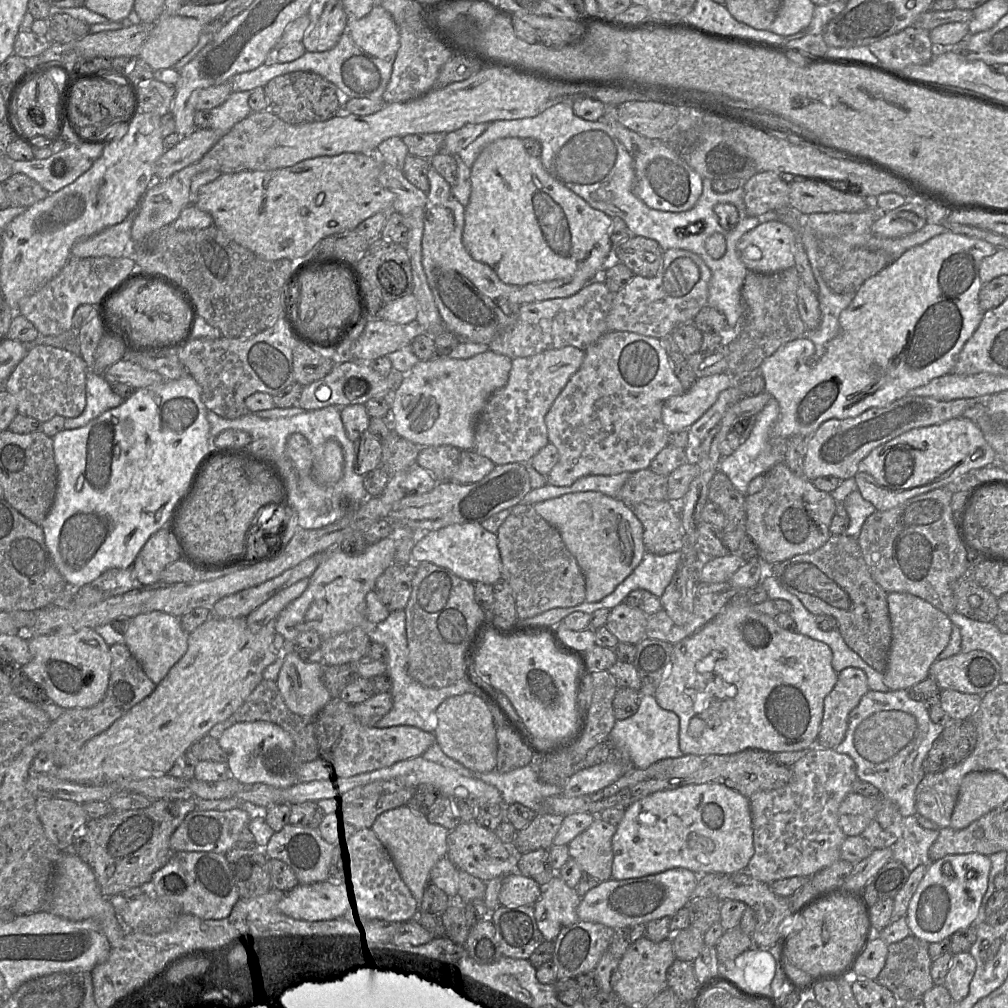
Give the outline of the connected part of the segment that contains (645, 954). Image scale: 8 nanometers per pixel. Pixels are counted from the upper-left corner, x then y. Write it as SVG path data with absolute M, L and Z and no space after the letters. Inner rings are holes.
M642 936L631 943L619 960L618 979L613 992L622 1004L632 1007L645 1007L659 993L668 988L667 970L676 960L671 939L653 942Z

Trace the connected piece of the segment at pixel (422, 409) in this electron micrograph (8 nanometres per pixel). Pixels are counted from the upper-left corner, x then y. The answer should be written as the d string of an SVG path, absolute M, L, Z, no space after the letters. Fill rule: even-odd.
M491 350L468 359L435 357L427 361L419 360L404 375L390 397L389 423L399 436L418 447L448 445L460 451L471 451L476 420L489 398L506 385L511 366L511 359Z

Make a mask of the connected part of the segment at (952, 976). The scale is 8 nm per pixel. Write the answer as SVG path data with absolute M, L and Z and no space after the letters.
M970 952L952 955L944 986L948 989L954 1002L960 1002L968 995L975 970L976 961Z

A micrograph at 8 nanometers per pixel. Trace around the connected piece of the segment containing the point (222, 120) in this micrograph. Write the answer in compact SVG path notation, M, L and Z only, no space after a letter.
M233 91L227 100L210 110L209 128L229 131L237 122L246 118L251 112L248 104L250 91Z

